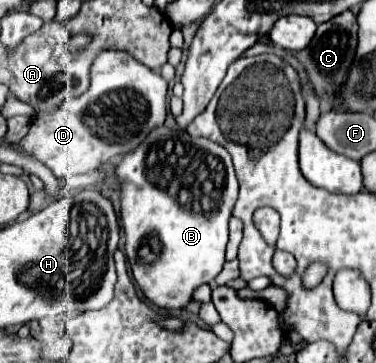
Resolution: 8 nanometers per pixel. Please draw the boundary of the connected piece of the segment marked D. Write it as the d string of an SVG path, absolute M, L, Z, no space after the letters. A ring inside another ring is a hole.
M102 51L90 71L90 89L78 99L66 99L58 109L34 117L20 147L42 161L58 179L90 173L116 155L138 147L166 119L168 83L158 71L146 69L122 51Z

